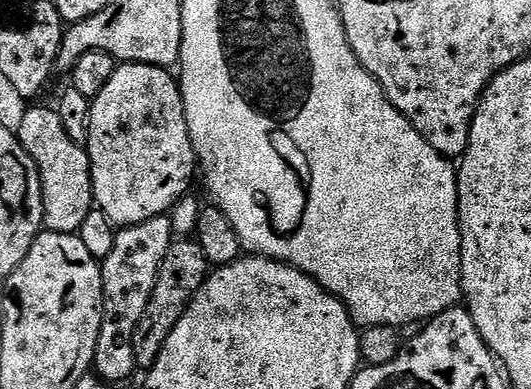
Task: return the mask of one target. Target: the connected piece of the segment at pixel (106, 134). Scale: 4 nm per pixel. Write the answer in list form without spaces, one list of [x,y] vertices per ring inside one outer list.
[[[122,63],[111,76],[111,82],[107,82],[91,102],[91,134],[87,151],[93,165],[93,202],[118,229],[172,213],[172,208],[184,198],[193,180],[193,171],[198,171],[199,161],[187,126],[181,86],[173,74],[170,69],[156,68],[154,64]]]

